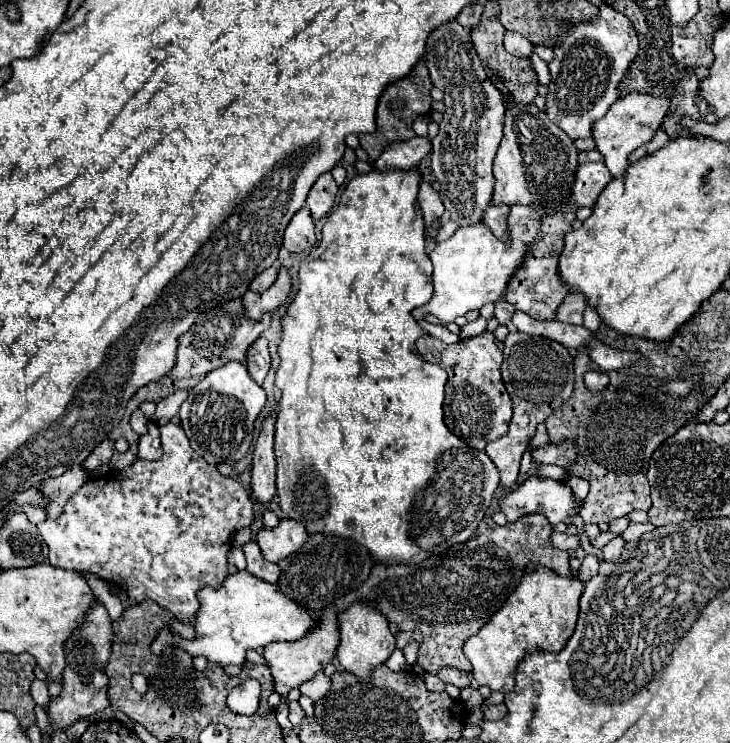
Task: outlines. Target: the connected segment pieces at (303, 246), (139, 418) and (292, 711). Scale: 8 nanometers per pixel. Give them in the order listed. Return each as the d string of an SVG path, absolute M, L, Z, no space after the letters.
M301 207L285 229L283 247L291 253L311 251L315 247L315 223L307 207Z
M141 409L133 411L129 423L131 423L131 427L133 427L133 431L135 431L137 435L145 435L145 433L147 433L147 423L149 423L149 419L143 415Z
M289 701L289 721L293 723L293 727L299 727L303 717L305 717L305 713L303 713L301 705L297 701Z

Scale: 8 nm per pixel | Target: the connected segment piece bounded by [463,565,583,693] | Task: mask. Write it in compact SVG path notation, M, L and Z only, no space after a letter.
M529 565L513 597L463 645L465 657L473 665L473 679L491 691L509 693L515 689L517 665L533 651L559 653L575 631L579 615L579 597L583 585L579 579L565 579L549 567Z

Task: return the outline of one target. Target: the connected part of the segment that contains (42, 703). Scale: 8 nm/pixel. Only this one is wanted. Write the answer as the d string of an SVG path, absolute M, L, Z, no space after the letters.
M35 679L33 685L31 685L31 695L35 699L35 703L39 707L43 707L43 711L47 711L47 705L49 705L49 689L47 689L47 681L39 681Z

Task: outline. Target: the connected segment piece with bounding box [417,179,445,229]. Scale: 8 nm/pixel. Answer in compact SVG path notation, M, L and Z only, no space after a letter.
M421 179L419 183L419 193L417 193L417 199L419 199L419 205L421 205L421 211L423 211L423 219L425 219L425 227L433 229L433 221L443 215L445 207L439 199L439 193L433 191L433 187L429 185L429 181Z

